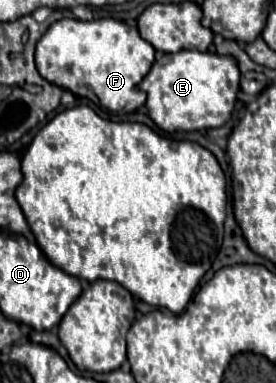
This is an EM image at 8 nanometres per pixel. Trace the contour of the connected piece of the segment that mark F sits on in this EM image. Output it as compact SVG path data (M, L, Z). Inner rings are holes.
M64 18L54 22L36 44L36 68L44 80L62 88L78 90L80 84L90 88L100 104L108 110L134 112L146 102L146 94L140 90L142 78L148 74L154 62L154 48L148 44L136 28L114 18L102 18L82 22Z

